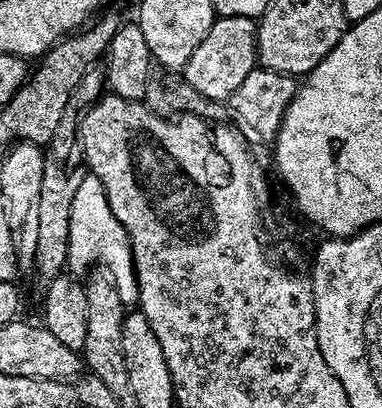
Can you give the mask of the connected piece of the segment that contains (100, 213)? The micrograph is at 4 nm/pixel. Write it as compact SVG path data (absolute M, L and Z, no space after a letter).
M85 173L78 191L74 194L73 205L70 210L70 238L68 239L68 263L69 271L81 274L98 260L105 264L104 267L117 288L119 300L126 308L135 307L140 300L136 270L133 266L132 244L125 227L114 217L106 198L102 182L92 173Z

